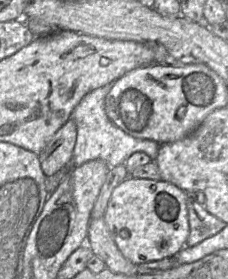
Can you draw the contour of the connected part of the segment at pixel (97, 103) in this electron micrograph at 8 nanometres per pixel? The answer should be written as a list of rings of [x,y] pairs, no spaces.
[[[111,84],[98,87],[88,92],[75,106],[69,118],[72,118],[77,126],[76,142],[73,149],[71,165],[80,166],[87,161],[101,159],[112,168],[125,161],[135,152],[144,152],[154,161],[158,155],[160,144],[149,139],[135,138],[117,127],[105,112],[105,97]]]

